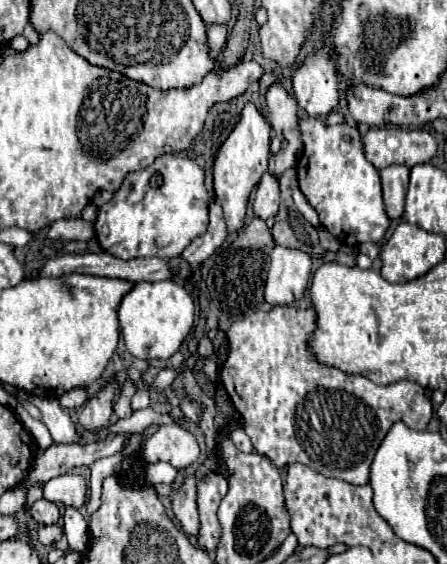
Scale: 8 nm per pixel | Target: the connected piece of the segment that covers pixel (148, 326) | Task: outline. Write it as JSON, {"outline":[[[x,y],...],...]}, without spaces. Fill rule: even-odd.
{"outline":[[[174,280],[162,282],[136,282],[134,288],[124,296],[118,308],[118,320],[126,350],[140,360],[168,360],[176,354],[194,326],[194,300],[184,286]]]}

